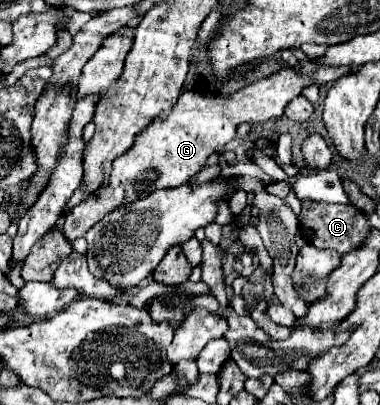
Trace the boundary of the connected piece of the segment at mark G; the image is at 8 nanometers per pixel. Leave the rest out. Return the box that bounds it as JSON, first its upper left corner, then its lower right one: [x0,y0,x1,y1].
[63,65,349,241]

